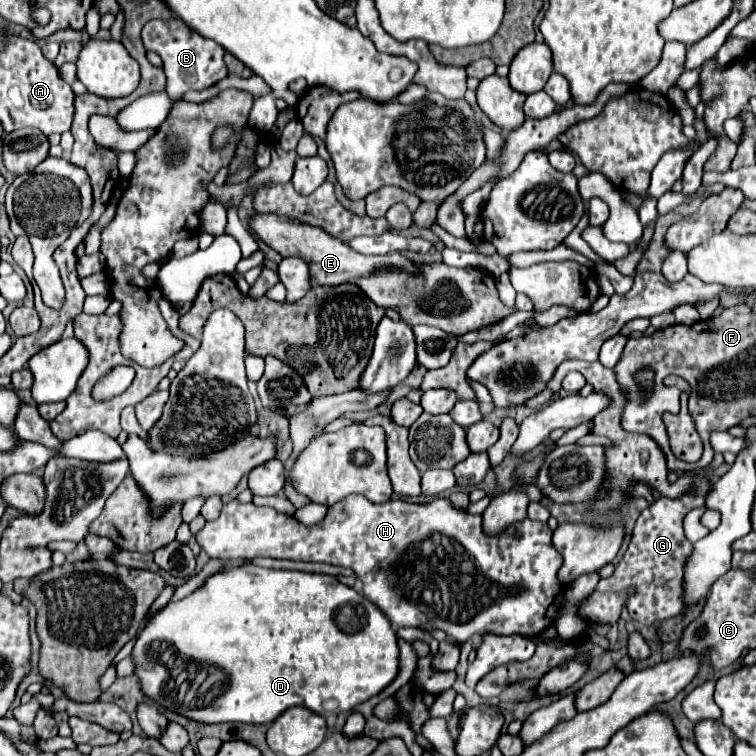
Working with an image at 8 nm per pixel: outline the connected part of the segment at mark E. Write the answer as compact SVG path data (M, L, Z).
M255 215L251 219L251 227L253 231L275 251L279 251L283 257L299 257L309 265L309 275L311 275L311 287L317 285L341 285L341 283L349 283L355 281L357 277L369 275L371 271L377 271L379 267L399 267L399 269L407 269L407 271L417 271L413 261L407 257L401 257L399 253L393 255L385 255L385 257L367 257L361 255L357 251L351 251L345 243L339 243L339 239L335 239L333 235L329 235L325 229L321 227L313 227L283 215Z

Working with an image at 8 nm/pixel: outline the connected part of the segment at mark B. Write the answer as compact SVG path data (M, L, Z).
M153 19L143 27L141 39L147 51L155 51L163 59L163 71L167 77L165 91L173 101L181 99L187 91L211 87L227 75L227 67L223 63L223 47L197 35L181 19Z

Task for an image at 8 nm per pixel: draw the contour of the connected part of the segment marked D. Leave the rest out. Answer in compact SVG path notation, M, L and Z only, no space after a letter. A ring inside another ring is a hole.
M249 563L249 565L241 565L241 567L233 567L233 569L227 569L227 571L219 571L219 573L215 573L215 575L211 575L211 577L209 577L209 579L207 579L207 581L205 581L205 583L203 583L203 585L201 585L201 587L197 587L197 589L195 589L195 591L193 591L193 593L191 593L191 595L187 595L187 597L183 597L183 599L179 599L179 601L169 601L169 603L167 603L167 605L165 605L165 607L163 607L163 609L159 609L159 611L157 611L157 613L155 613L155 615L151 615L151 617L149 617L149 619L147 619L147 625L145 625L145 627L143 627L143 629L141 629L141 633L139 633L139 637L137 637L137 641L135 641L135 645L133 645L133 651L131 651L131 659L133 659L133 665L135 665L135 675L137 675L137 679L139 679L139 689L141 689L141 693L143 693L143 695L145 695L145 697L147 697L147 699L151 699L151 701L153 701L153 703L155 703L155 705L161 705L161 707L165 707L165 709L171 709L171 711L175 711L175 713L179 713L179 715L183 715L183 717L187 717L187 719L193 719L193 721L197 721L197 723L205 723L205 725L215 725L215 723L257 723L257 725L265 725L265 723L273 723L273 721L275 721L275 719L277 719L277 717L279 717L279 715L281 715L281 713L283 713L283 711L287 711L287 709L289 709L289 707L295 707L295 705L301 705L301 707L307 707L307 709L309 709L309 711L313 711L313 713L317 713L317 715L323 715L323 717L329 717L329 715L339 715L339 713L341 713L341 711L351 711L351 709L353 709L353 707L355 707L355 705L359 705L359 703L363 703L363 701L367 701L367 699L371 699L371 697L373 697L373 695L377 695L377 693L381 693L381 691L383 691L383 687L387 687L387 685L389 685L389 683L391 683L391 681L393 681L393 679L395 679L395 675L397 675L397 669L399 669L399 647L397 647L397 635L395 635L395 631L393 631L393 629L391 629L391 623L389 623L389 621L387 621L387 617L385 617L385 615L383 615L383 613L381 613L381 611L379 611L379 607L375 607L375 605L373 605L373 603L371 603L371 601L369 601L369 599L367 599L367 597L363 597L363 595L359 595L359 593L357 593L357 591L355 591L355 589L353 589L353 587L347 587L347 585L343 585L343 583L339 583L339 581L337 581L337 577L331 577L331 575L317 575L317 573L301 573L301 571L275 571L275 569L265 569L265 567L257 567L257 565L251 565L251 563ZM175 661L177 661L177 663L181 663L181 665L183 665L183 667L181 667L181 669L177 669L177 667L175 667ZM203 667L205 667L205 669L211 669L211 667L219 667L219 669L221 669L221 671L223 671L223 673L225 673L225 675L227 675L227 679L203 679Z

